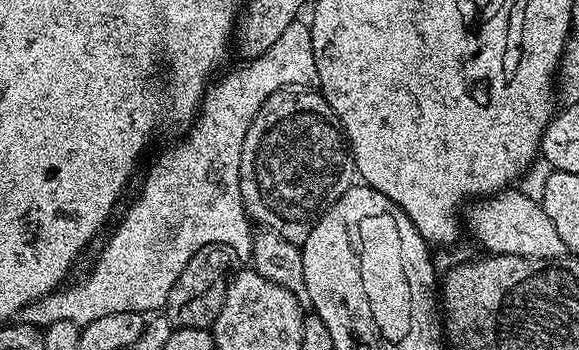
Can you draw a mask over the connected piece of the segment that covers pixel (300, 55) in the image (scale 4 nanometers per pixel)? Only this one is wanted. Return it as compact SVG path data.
M296 18L285 30L285 34L281 34L281 38L277 38L277 42L273 42L273 46L265 50L265 54L243 67L247 68L239 68L236 72L229 73L224 80L216 79L203 93L203 102L190 125L191 133L176 148L169 149L148 170L139 197L132 202L127 217L116 226L115 233L108 238L103 253L96 258L95 265L91 268L91 273L73 288L43 296L33 305L33 323L36 328L48 328L53 326L53 322L73 322L82 326L94 322L96 318L105 318L105 314L158 313L166 309L169 290L173 290L181 270L185 270L189 258L193 258L193 254L197 254L201 246L223 244L231 249L238 259L239 256L245 262L252 259L253 224L241 202L241 194L245 191L245 134L249 134L249 126L253 118L257 118L257 110L261 110L269 94L282 88L315 88L318 85L310 23L303 21L302 24L302 19Z

